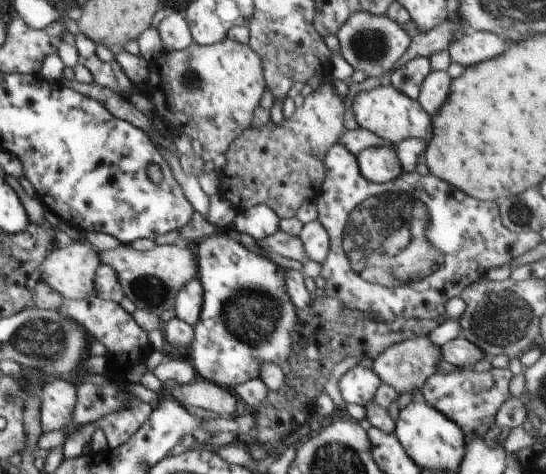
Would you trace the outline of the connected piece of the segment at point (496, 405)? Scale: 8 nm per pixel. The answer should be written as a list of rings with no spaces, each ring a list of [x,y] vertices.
[[[495,367],[485,372],[474,371],[472,368],[446,374],[437,372],[425,381],[420,397],[429,406],[435,407],[435,410],[450,418],[469,438],[495,425],[497,411],[512,396],[509,381],[513,375],[509,368]]]

